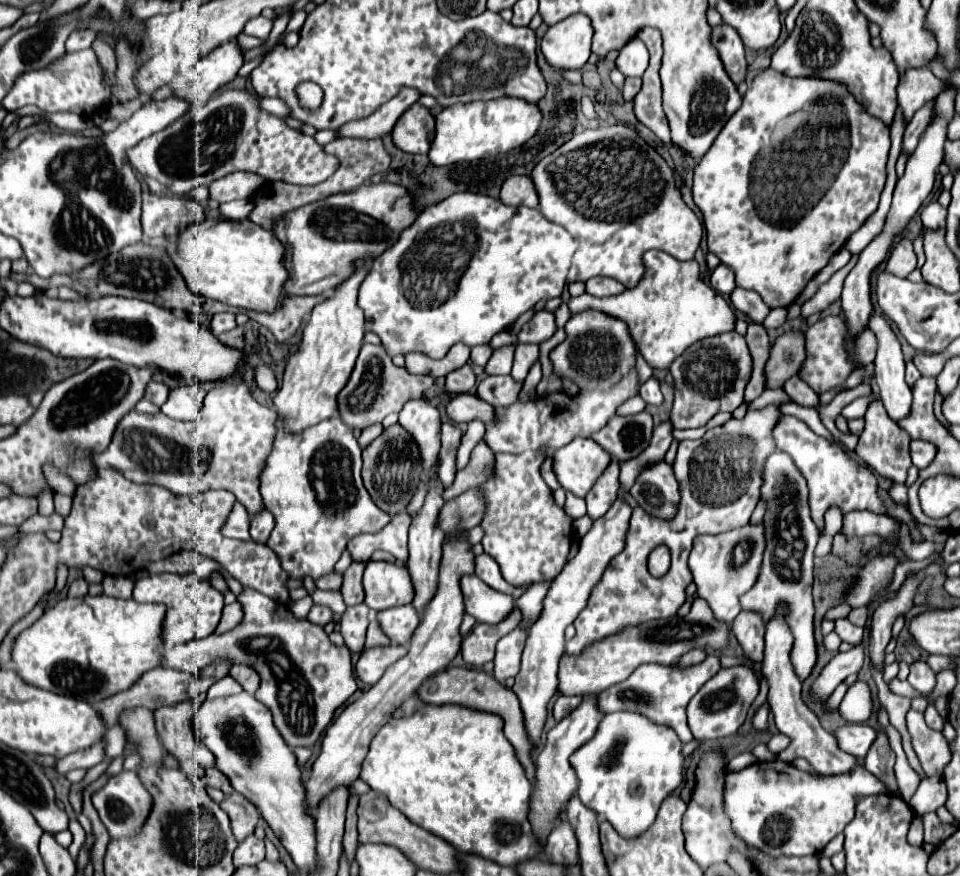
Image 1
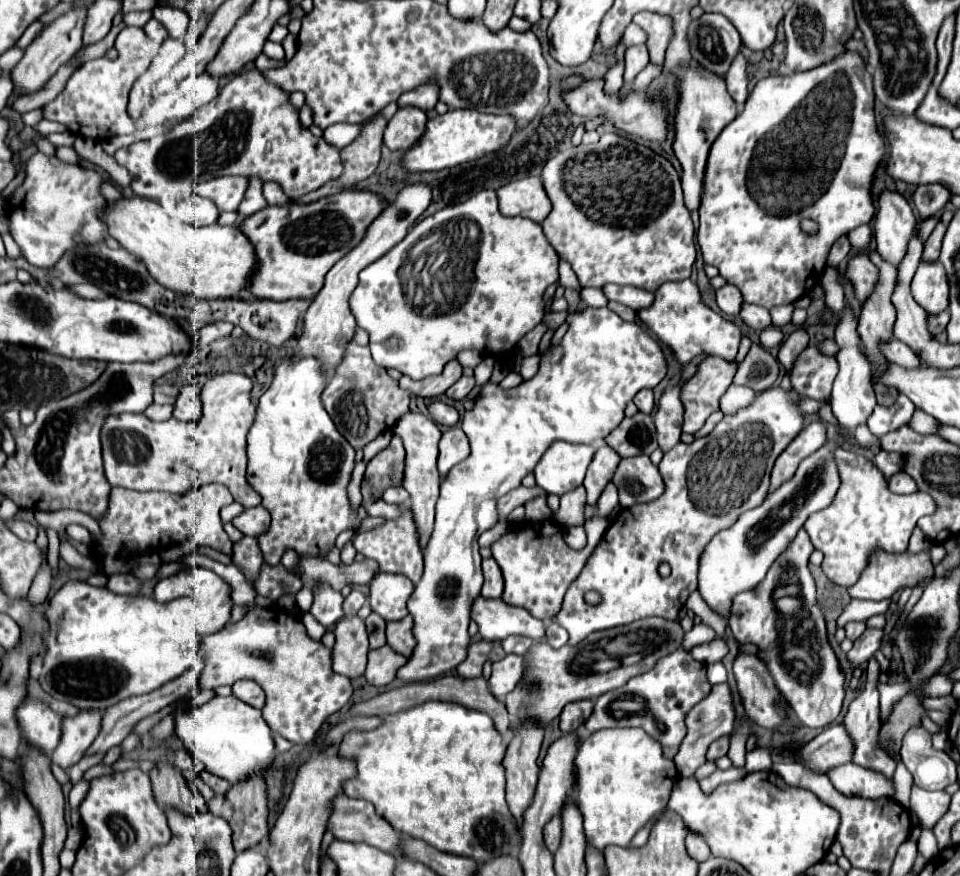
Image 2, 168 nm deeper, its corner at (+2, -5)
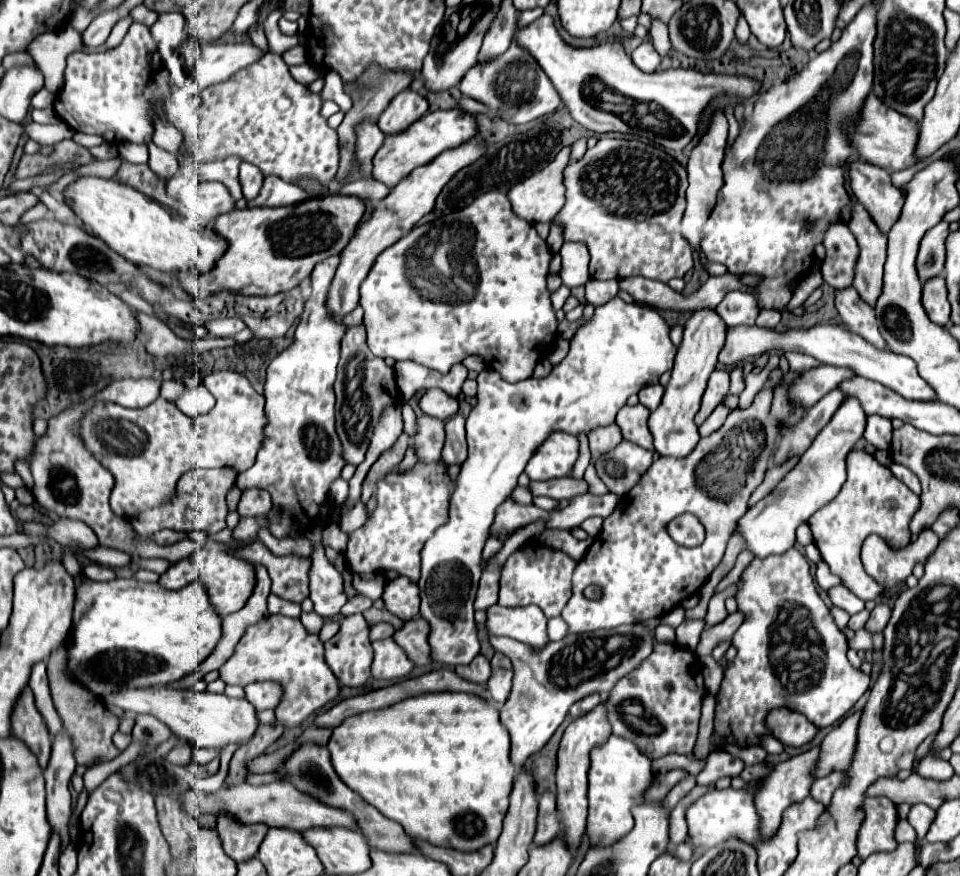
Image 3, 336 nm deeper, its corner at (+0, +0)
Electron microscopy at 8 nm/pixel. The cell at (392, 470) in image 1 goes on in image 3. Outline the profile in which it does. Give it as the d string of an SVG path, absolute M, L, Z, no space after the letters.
M403 433L403 435L399 435L399 439L395 441L395 445L393 445L391 449L387 449L387 451L371 465L371 469L369 469L369 473L367 473L365 481L363 481L363 495L361 495L361 501L363 501L363 503L369 501L375 483L377 483L383 475L391 473L391 471L403 461L405 451L407 451L407 437L405 437L405 433Z

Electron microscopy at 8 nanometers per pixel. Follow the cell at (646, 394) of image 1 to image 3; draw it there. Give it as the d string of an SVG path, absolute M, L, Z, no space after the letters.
M657 383L657 385L647 385L645 389L641 389L639 393L639 401L641 405L645 405L649 411L657 409L657 405L661 403L661 397L663 397L663 387Z

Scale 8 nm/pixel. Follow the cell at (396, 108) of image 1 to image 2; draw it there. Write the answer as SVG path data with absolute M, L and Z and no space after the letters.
M427 82L427 84L421 84L421 86L409 90L407 94L403 94L399 98L399 106L417 106L427 112L427 110L435 108L437 100L439 100L439 84Z

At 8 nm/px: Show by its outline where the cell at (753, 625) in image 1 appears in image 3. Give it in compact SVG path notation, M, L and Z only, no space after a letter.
M771 709L765 725L769 725L773 737L789 747L801 747L817 733L817 727L811 721L801 717L801 713L793 713L791 709Z

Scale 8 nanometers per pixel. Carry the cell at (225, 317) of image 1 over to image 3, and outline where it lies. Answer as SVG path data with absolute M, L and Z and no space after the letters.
M211 319L205 323L209 337L233 337L237 331L245 329L241 319Z

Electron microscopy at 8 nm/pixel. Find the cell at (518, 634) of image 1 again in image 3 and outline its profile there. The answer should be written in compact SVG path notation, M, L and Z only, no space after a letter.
M495 669L487 681L487 691L491 695L491 699L497 703L497 705L503 705L509 697L509 691L511 691L511 685L513 685L513 671L511 669Z

